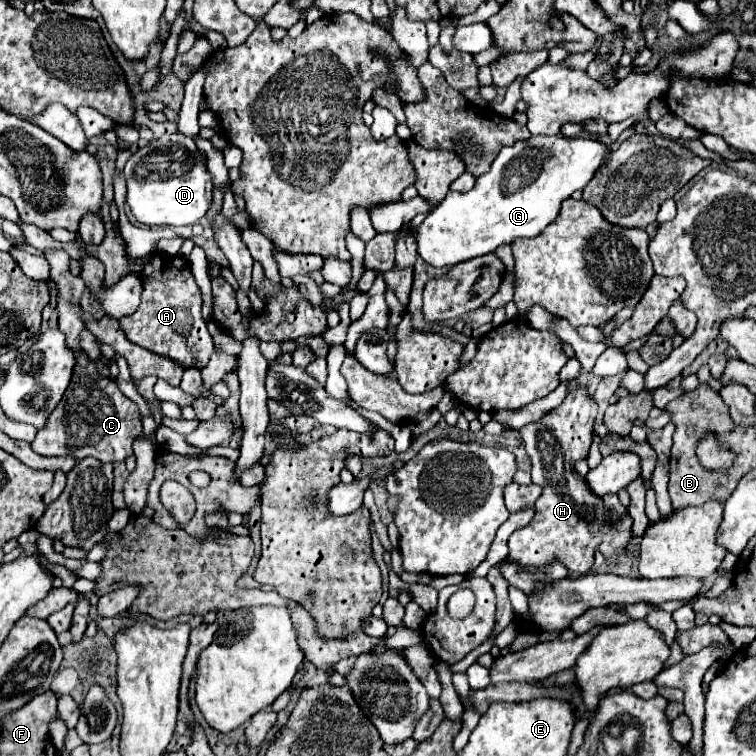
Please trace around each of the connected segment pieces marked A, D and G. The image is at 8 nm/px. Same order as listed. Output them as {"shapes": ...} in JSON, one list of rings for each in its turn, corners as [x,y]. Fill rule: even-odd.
{"shapes":[[[[155,253],[151,261],[145,265],[141,281],[143,281],[143,297],[139,311],[143,309],[143,313],[139,313],[139,317],[127,317],[119,321],[127,339],[159,357],[175,361],[183,369],[187,367],[203,369],[209,363],[209,357],[215,347],[211,333],[207,331],[207,323],[201,317],[201,305],[203,305],[201,291],[191,275],[189,263],[179,255],[169,259]]],[[[165,135],[139,147],[125,165],[127,205],[133,217],[143,225],[193,225],[211,207],[213,181],[197,145],[181,135]]],[[[537,135],[525,143],[503,147],[491,165],[491,171],[481,175],[471,191],[449,191],[443,203],[439,203],[417,227],[419,257],[433,267],[453,267],[461,261],[495,251],[499,243],[505,245],[513,243],[517,237],[539,235],[551,221],[555,221],[561,203],[571,197],[573,191],[583,189],[593,179],[603,157],[607,155],[611,155],[611,151],[601,141],[569,139],[563,135]],[[517,161],[527,163],[539,173],[531,183],[509,191],[511,177],[517,175]],[[487,217],[489,227],[485,223]]]]}

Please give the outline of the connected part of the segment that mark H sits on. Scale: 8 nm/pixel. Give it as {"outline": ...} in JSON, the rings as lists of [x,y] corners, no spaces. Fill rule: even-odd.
{"outline":[[[577,385],[567,393],[559,407],[547,411],[539,421],[519,429],[531,461],[531,479],[543,487],[543,493],[535,501],[533,521],[509,537],[509,559],[515,559],[525,567],[541,567],[557,557],[571,569],[591,567],[595,563],[595,551],[601,551],[611,561],[615,561],[619,553],[625,553],[631,541],[631,517],[625,515],[619,523],[609,523],[605,519],[607,509],[603,507],[603,501],[587,491],[585,477],[573,467],[589,453],[595,415],[595,399],[583,385]]]}

